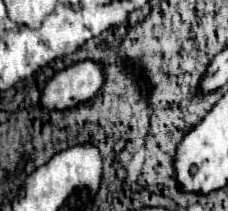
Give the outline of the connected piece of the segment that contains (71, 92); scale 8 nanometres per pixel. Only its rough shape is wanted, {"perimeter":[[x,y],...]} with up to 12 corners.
{"perimeter":[[76,62],[46,84],[44,108],[66,110],[104,84],[104,64]]}

